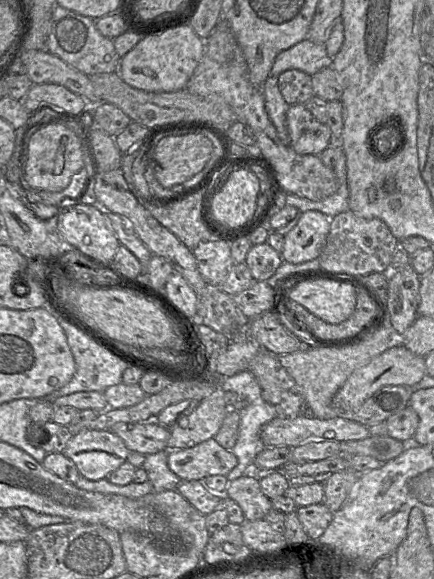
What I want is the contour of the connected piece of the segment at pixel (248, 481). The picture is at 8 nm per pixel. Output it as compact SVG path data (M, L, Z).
M255 471L248 472L229 481L226 488L226 496L240 506L248 521L264 519L272 509L271 500L261 490L259 475Z

